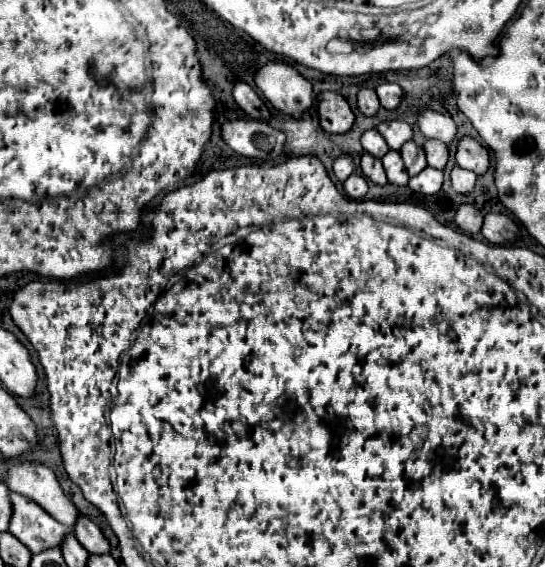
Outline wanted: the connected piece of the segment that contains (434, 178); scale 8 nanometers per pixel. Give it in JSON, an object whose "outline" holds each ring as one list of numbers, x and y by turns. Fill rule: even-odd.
{"outline":[[425,167,419,175,409,179,409,189,423,195,435,195,441,191,441,183,443,183,443,171]]}

